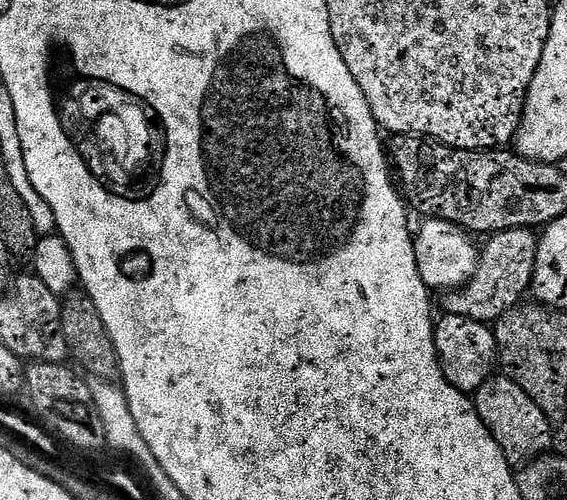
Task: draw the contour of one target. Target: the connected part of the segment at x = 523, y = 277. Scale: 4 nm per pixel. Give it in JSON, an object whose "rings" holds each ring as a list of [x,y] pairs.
{"rings":[[[509,229],[493,234],[484,245],[480,255],[479,269],[470,284],[445,294],[446,313],[471,317],[487,323],[497,322],[506,312],[523,300],[525,293],[531,292],[534,283],[534,268],[538,255],[540,237],[534,229]]]}

